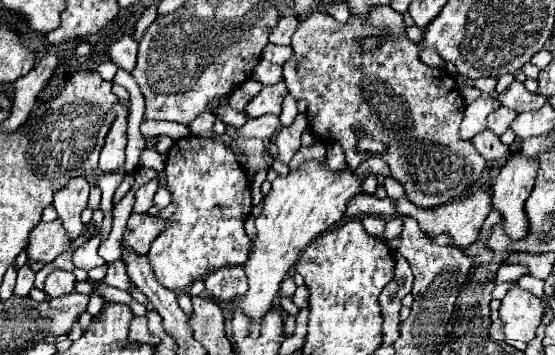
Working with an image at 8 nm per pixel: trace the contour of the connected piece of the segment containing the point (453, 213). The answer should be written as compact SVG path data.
M483 190L463 198L463 200L457 200L457 202L451 202L451 204L445 204L445 206L439 206L439 208L431 208L431 210L425 210L425 208L417 208L415 204L411 204L407 198L399 198L397 200L397 214L399 216L409 216L409 218L415 218L421 232L427 236L427 238L435 238L439 234L449 234L451 240L453 240L453 246L457 246L459 250L465 250L465 246L473 244L479 236L479 230L483 226L483 220L487 218L487 214L491 212L491 198L489 194L485 194Z

